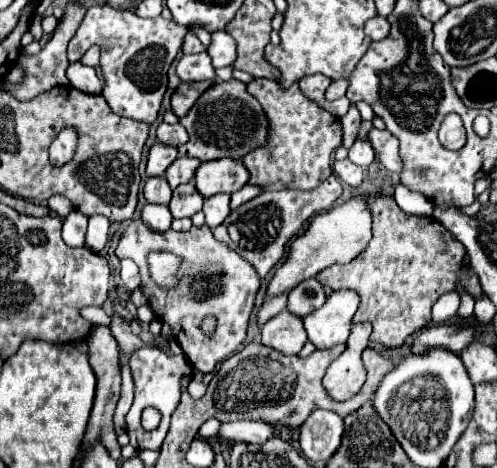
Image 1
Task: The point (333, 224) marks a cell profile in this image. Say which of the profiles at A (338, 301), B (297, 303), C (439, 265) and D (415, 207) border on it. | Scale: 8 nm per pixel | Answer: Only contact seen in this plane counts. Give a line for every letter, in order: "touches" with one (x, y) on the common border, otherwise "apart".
A: apart
B: touches (301, 282)
C: touches (361, 250)
D: apart

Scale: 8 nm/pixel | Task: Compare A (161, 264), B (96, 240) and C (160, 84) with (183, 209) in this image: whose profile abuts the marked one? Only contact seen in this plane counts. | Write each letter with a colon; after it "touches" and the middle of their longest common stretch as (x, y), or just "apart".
A: apart
B: apart
C: apart

